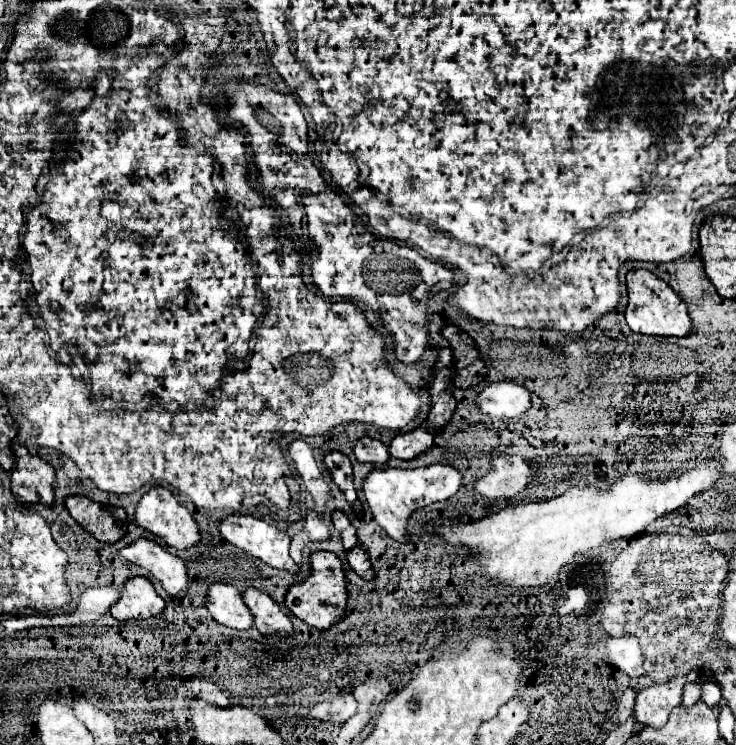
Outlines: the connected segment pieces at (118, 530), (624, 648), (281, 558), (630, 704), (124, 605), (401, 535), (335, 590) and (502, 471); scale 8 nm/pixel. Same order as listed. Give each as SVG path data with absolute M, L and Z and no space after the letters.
M68 495L64 503L70 515L102 543L116 543L126 533L128 517L120 507L106 507L82 495Z
M624 635L624 637L608 637L606 643L606 655L610 663L618 669L628 673L630 677L640 677L644 675L642 669L642 653L638 639L634 635Z
M230 515L218 521L218 531L228 543L262 559L270 567L298 571L298 565L288 555L290 537L270 523L252 515Z
M626 689L624 691L624 695L620 697L620 703L618 703L618 711L616 711L616 715L618 715L618 723L624 723L626 719L628 719L628 715L632 713L632 709L634 709L634 699L636 699L636 693L634 693L634 689Z
M130 577L120 591L120 599L112 603L110 613L118 621L148 619L164 609L164 599L156 595L152 583L146 577Z
M428 465L418 469L374 469L362 481L362 491L370 505L374 521L394 539L394 541L408 541L406 539L406 521L412 511L426 507L434 501L450 499L462 485L462 475L450 465Z
M322 551L322 555L316 555L316 559L312 557L310 565L312 565L310 575L300 583L290 585L284 603L298 619L308 623L310 627L328 629L346 611L346 583L342 573L342 561L334 553Z
M496 457L492 459L492 469L476 479L474 489L488 499L510 499L516 493L520 493L532 479L532 469L530 463L526 459L520 457L520 465L508 465L510 461L506 461L504 457Z

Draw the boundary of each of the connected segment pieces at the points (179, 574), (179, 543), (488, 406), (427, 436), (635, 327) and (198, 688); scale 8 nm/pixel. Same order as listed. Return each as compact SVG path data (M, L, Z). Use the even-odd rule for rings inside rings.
M142 537L120 549L118 555L134 565L148 569L160 581L168 595L184 595L188 577L182 559L164 551L156 541Z
M150 487L134 511L134 523L158 535L166 545L186 549L200 539L192 513L164 487Z
M498 381L484 387L474 405L490 417L518 417L530 407L530 393L512 381Z
M422 423L418 429L410 431L410 433L404 433L404 435L396 435L388 447L390 455L392 457L398 457L398 459L412 459L420 453L424 453L434 441L434 433L432 433L432 427L428 427L426 423Z
M632 269L626 273L626 289L628 289L628 305L624 309L624 317L628 327L634 333L678 335L678 337L684 337L690 333L692 323L684 301L658 275L646 269Z
M192 679L192 693L212 705L220 705L220 707L228 707L230 701L228 697L220 691L220 687L210 681L210 679Z

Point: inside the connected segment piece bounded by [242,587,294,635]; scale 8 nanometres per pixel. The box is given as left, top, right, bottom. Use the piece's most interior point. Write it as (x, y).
(268, 618)

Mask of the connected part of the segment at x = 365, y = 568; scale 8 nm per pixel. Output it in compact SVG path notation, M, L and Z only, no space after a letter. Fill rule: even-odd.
M354 545L350 551L346 551L346 561L356 571L362 579L372 579L372 565L366 555L366 547L362 549L360 545Z

